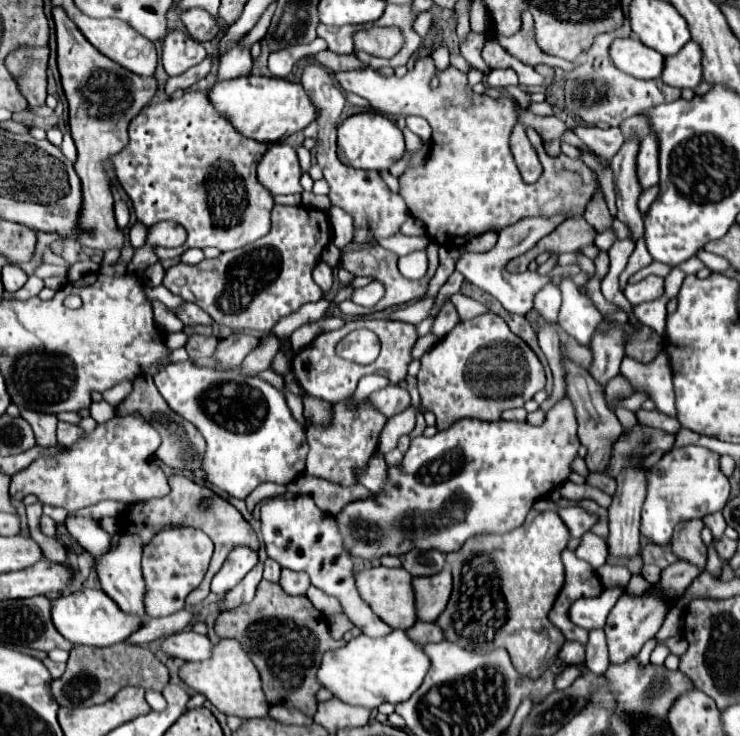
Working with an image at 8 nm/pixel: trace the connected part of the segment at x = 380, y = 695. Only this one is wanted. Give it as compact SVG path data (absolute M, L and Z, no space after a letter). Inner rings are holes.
M391 631L385 637L353 637L345 647L329 651L323 655L323 663L317 671L319 681L327 687L333 697L351 703L363 705L369 709L379 707L381 703L401 703L409 699L421 685L423 677L431 667L431 659L419 643L409 639L405 631Z

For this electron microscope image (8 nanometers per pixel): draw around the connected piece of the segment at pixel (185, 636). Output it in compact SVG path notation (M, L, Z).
M183 631L183 633L167 637L163 641L163 651L167 655L179 657L183 661L207 661L207 659L211 659L213 643L207 635Z

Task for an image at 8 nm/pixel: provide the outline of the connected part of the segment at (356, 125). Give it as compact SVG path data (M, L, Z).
M357 113L349 119L345 119L339 127L337 137L337 157L343 165L365 169L365 171L385 171L395 161L399 161L405 153L405 141L399 127L385 119L379 113Z

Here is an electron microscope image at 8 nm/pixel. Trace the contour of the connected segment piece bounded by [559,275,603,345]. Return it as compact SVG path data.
M563 275L563 281L559 283L559 289L563 293L563 305L559 311L559 325L561 329L577 339L579 343L591 341L591 331L599 325L601 313L595 307L595 303L579 291L579 287L573 283L571 275Z

